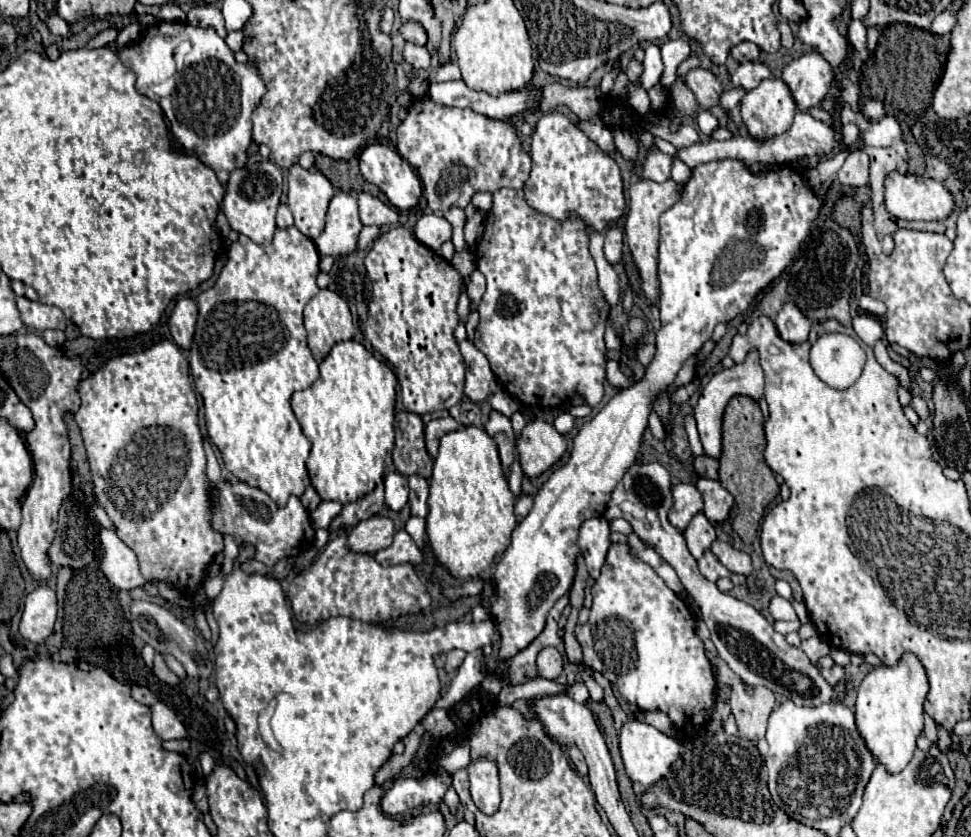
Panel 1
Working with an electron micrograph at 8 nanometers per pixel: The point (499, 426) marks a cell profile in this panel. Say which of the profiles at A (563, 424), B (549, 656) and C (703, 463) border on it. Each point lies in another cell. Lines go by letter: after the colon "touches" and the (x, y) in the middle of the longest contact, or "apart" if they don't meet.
A: apart
B: apart
C: apart

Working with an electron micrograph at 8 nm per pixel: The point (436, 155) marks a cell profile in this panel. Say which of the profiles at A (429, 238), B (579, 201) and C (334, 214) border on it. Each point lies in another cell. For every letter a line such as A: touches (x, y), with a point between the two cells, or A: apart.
A: touches (434, 212)
B: touches (529, 170)
C: apart

